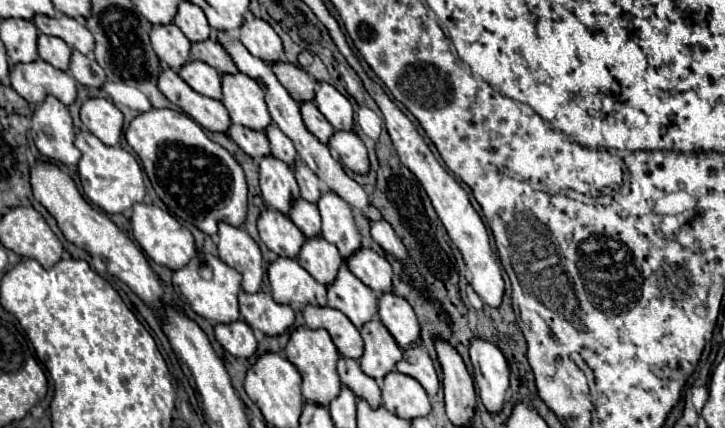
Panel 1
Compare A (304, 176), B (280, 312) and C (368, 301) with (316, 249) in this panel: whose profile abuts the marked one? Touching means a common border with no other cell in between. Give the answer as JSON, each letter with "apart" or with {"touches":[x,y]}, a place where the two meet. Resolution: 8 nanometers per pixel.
{"A":"apart","B":"apart","C":{"touches":[335,275]}}

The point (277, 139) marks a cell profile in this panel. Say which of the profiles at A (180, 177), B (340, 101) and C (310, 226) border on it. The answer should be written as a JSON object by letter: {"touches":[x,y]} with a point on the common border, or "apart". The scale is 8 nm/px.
{"A":"apart","B":"apart","C":"apart"}

